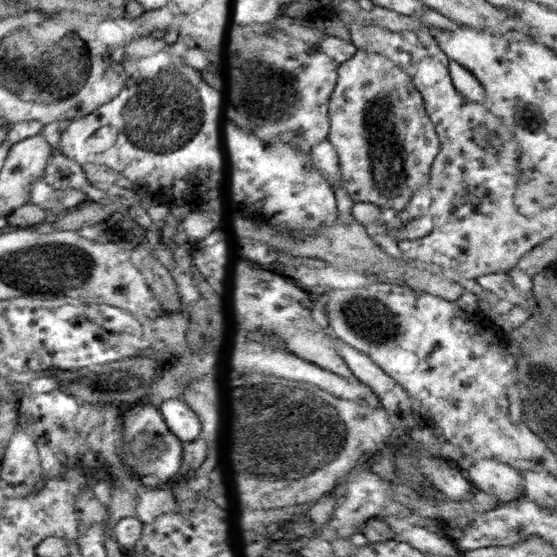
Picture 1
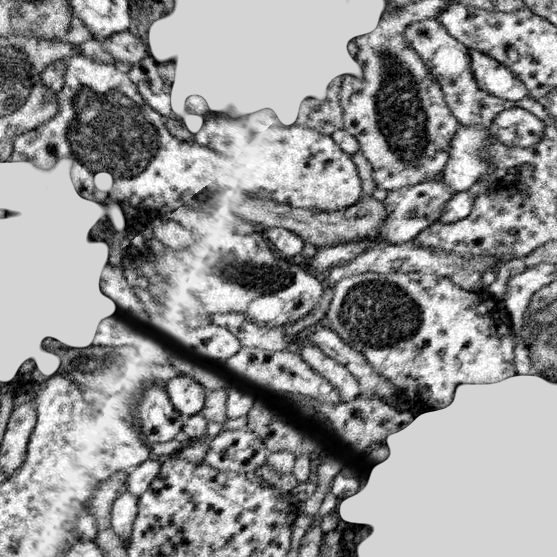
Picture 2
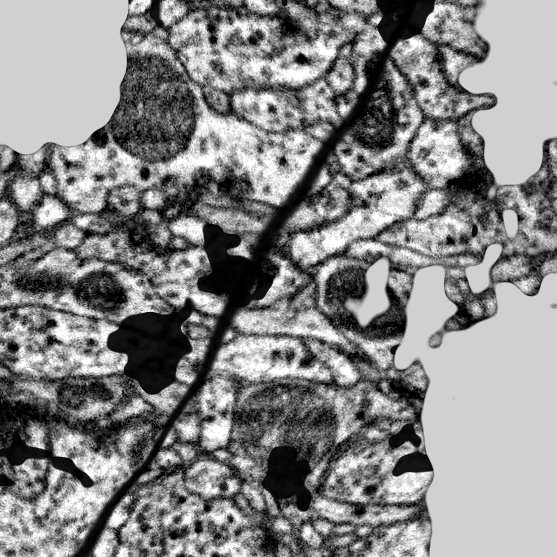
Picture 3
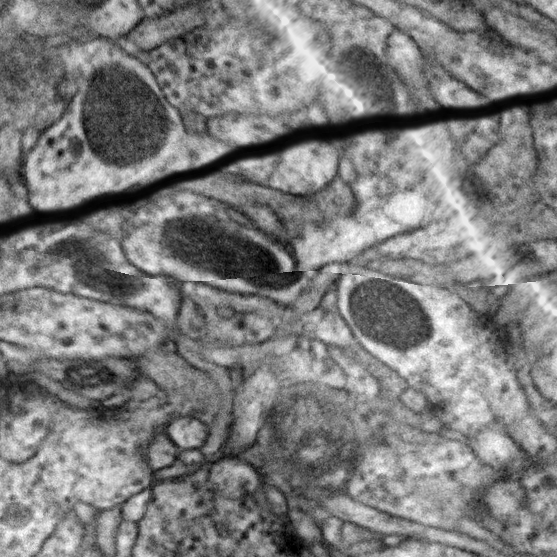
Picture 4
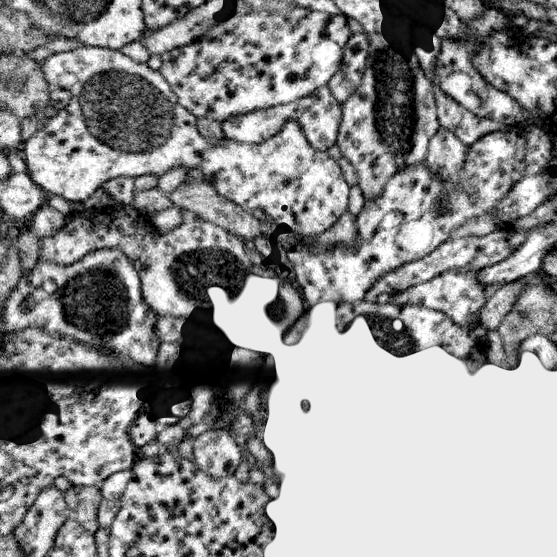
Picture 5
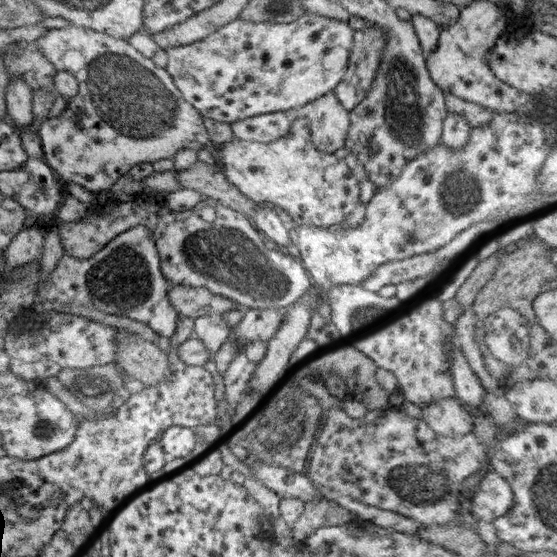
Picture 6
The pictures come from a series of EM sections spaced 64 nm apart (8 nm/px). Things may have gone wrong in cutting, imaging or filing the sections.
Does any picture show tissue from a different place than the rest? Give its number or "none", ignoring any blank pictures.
none

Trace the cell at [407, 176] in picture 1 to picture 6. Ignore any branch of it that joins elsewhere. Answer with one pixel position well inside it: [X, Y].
[403, 112]

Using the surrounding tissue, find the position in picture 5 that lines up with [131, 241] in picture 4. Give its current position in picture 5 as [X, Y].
[148, 275]

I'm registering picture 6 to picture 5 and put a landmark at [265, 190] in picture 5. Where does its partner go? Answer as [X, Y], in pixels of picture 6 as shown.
[271, 181]

